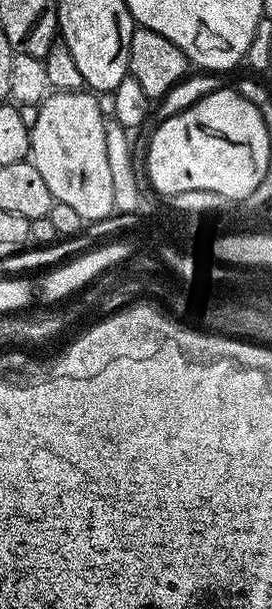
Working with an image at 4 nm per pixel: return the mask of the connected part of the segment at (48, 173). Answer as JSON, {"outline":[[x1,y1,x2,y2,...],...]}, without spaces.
{"outline":[[53,91,39,105,38,122,32,129,32,165,42,174,46,187,50,189,53,201,73,208,77,214,82,214,86,222,105,220,116,212,114,204,114,185,110,176,110,158,106,158,106,116,100,113,100,104,91,91,78,92]]}

